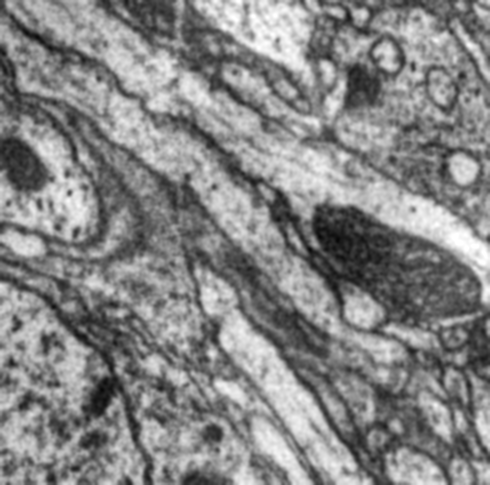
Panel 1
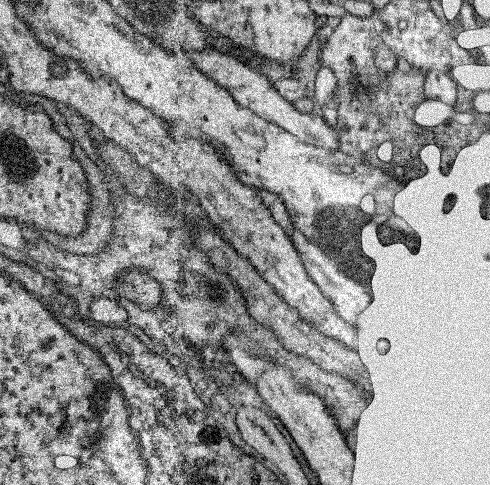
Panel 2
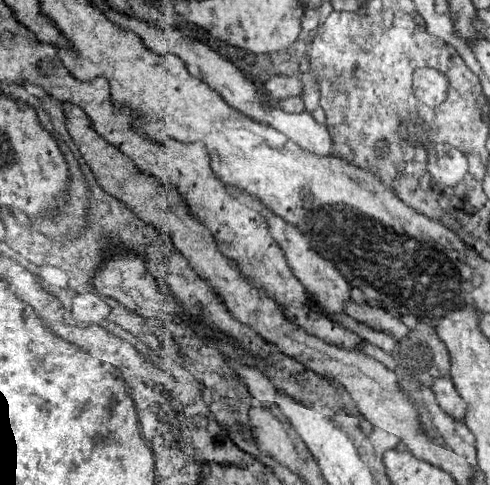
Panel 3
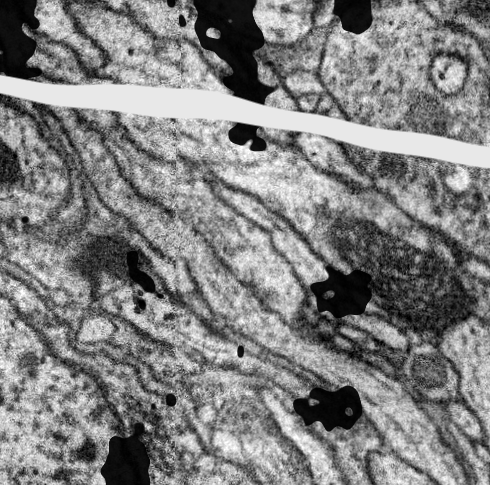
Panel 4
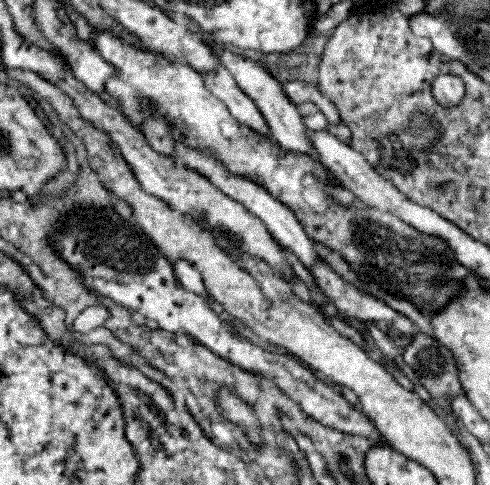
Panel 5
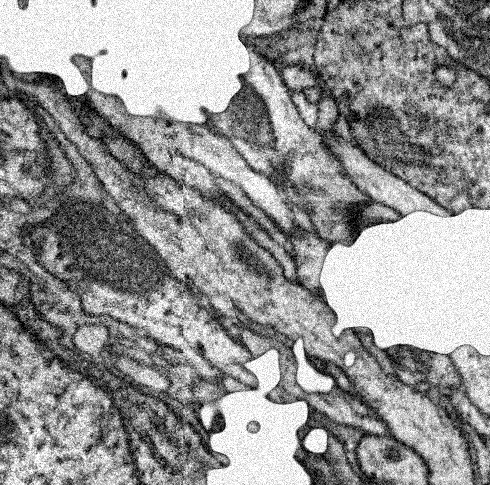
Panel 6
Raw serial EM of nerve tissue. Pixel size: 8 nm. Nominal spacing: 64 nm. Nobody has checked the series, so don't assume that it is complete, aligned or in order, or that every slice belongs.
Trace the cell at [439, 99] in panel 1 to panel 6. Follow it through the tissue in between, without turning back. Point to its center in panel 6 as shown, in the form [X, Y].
[447, 76]

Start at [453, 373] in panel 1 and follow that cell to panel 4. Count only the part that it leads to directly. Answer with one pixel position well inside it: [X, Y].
[460, 415]

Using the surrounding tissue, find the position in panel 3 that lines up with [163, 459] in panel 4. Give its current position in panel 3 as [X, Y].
[178, 445]

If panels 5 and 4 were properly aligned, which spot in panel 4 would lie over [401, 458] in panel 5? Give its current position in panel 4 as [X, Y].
[400, 464]

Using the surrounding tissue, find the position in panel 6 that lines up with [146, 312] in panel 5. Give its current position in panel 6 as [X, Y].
[151, 326]

